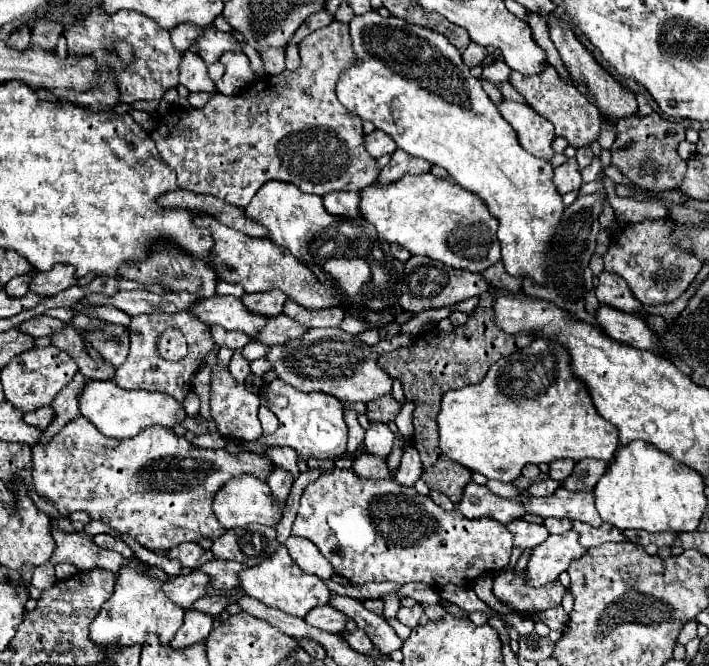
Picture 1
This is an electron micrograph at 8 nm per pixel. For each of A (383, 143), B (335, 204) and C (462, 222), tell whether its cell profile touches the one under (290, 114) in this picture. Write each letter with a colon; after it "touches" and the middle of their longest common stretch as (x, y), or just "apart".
A: touches (365, 148)
B: touches (340, 190)
C: touches (369, 184)

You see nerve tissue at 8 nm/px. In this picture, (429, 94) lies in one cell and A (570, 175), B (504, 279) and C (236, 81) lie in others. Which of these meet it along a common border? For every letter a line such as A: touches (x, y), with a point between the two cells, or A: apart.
A: touches (554, 183)
B: touches (507, 271)
C: apart

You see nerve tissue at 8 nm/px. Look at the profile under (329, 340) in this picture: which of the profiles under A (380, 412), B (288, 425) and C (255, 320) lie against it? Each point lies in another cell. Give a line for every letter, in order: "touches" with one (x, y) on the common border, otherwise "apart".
A: touches (378, 397)
B: touches (310, 391)
C: apart

